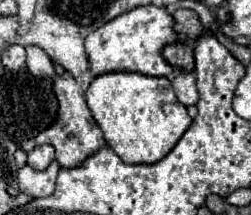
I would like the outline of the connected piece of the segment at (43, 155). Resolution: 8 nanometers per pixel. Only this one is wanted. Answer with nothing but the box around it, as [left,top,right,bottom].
[27,144,55,170]

